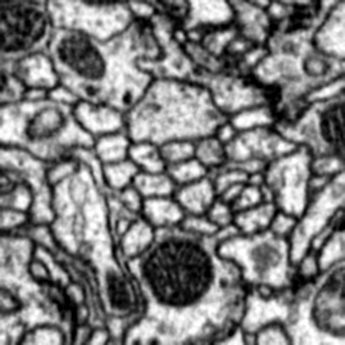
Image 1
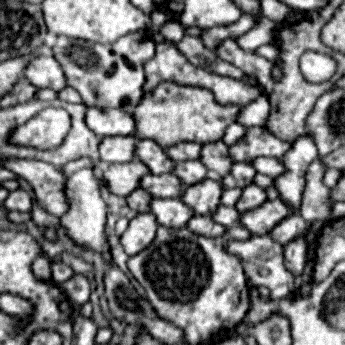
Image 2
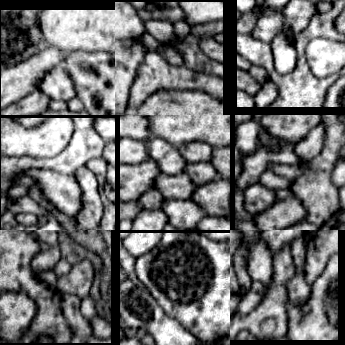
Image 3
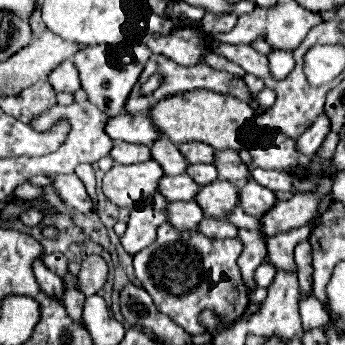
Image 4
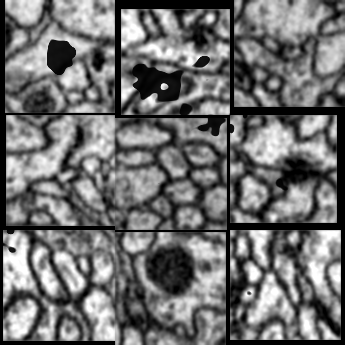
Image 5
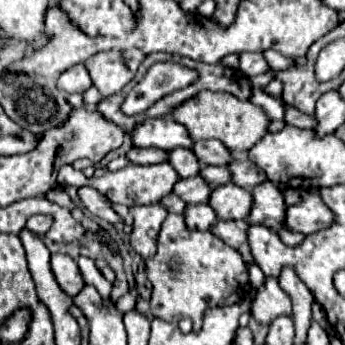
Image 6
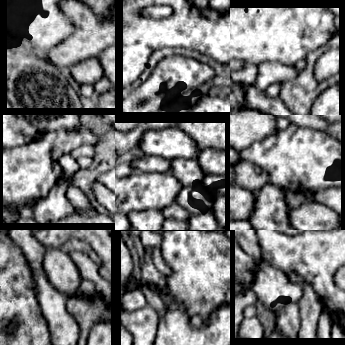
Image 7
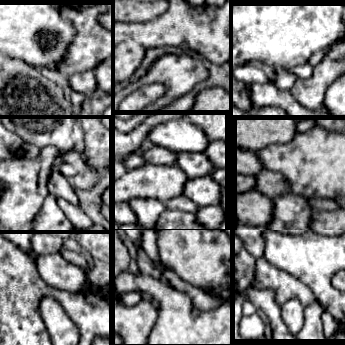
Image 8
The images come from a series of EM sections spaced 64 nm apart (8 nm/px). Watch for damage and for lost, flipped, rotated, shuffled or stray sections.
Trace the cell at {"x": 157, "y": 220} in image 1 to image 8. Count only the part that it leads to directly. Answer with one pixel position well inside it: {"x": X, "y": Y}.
{"x": 211, "y": 217}

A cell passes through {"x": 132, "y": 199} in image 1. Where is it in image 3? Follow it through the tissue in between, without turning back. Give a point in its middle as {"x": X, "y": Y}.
{"x": 151, "y": 201}

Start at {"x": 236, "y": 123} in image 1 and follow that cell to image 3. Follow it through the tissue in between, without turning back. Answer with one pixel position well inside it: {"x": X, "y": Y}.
{"x": 269, "y": 93}

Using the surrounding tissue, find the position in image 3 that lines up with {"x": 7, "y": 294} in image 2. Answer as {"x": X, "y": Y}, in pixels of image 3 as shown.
{"x": 3, "y": 292}

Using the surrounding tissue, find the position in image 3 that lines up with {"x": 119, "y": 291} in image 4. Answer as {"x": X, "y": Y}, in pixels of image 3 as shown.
{"x": 124, "y": 293}

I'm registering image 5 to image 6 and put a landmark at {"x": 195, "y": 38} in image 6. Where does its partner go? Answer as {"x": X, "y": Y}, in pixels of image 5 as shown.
{"x": 201, "y": 46}

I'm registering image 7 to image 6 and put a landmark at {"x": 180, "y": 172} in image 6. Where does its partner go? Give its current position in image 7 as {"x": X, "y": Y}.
{"x": 175, "y": 179}

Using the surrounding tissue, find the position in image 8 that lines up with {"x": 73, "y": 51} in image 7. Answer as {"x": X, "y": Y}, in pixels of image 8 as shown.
{"x": 61, "y": 63}

